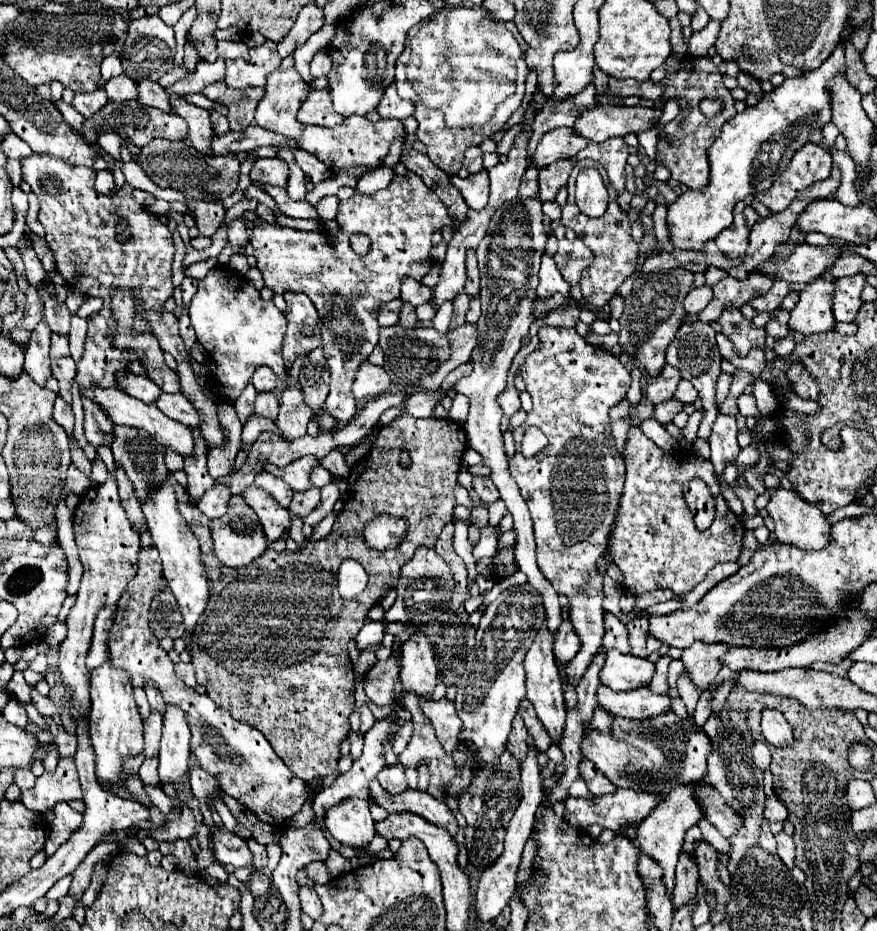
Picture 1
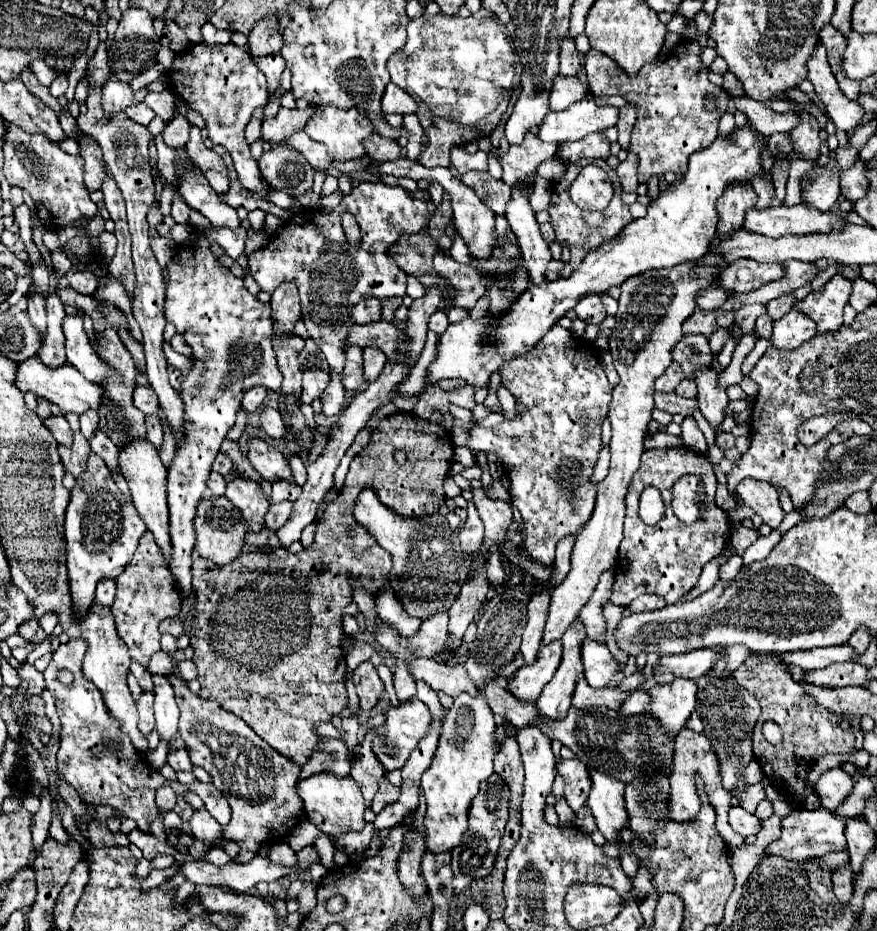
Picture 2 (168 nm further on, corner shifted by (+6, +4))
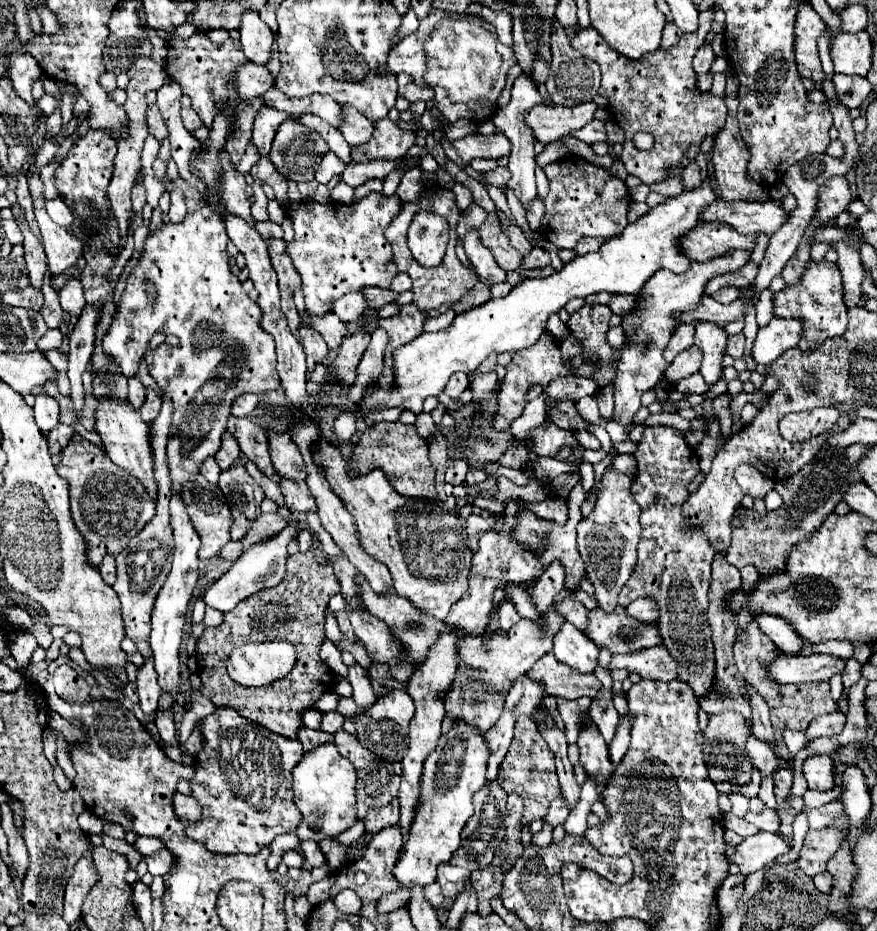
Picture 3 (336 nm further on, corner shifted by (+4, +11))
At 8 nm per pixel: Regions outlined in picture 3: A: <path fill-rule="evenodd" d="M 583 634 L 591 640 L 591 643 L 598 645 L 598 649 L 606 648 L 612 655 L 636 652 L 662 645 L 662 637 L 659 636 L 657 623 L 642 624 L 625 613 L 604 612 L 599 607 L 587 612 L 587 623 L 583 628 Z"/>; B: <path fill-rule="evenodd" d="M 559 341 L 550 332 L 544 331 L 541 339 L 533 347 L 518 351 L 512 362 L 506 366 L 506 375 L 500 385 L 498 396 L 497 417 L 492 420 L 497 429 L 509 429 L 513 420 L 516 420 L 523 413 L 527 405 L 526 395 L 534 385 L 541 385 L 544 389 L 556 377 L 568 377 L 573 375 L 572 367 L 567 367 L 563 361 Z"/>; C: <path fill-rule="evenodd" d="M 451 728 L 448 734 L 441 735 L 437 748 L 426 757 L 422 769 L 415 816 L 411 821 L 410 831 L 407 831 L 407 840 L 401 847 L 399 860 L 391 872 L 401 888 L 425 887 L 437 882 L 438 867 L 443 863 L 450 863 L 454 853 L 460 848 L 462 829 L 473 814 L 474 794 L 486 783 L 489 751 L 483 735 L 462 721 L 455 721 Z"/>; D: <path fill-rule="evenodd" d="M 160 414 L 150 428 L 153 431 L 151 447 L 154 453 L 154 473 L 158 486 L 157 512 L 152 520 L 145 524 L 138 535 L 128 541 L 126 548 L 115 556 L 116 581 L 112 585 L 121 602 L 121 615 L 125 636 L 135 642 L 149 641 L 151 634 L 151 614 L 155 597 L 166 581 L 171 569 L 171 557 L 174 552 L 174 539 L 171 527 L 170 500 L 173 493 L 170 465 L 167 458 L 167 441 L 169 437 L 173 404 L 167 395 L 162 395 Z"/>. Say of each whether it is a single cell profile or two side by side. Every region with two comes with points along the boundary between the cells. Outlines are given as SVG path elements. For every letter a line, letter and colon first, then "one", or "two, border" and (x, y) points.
A: one
B: one
C: one
D: one

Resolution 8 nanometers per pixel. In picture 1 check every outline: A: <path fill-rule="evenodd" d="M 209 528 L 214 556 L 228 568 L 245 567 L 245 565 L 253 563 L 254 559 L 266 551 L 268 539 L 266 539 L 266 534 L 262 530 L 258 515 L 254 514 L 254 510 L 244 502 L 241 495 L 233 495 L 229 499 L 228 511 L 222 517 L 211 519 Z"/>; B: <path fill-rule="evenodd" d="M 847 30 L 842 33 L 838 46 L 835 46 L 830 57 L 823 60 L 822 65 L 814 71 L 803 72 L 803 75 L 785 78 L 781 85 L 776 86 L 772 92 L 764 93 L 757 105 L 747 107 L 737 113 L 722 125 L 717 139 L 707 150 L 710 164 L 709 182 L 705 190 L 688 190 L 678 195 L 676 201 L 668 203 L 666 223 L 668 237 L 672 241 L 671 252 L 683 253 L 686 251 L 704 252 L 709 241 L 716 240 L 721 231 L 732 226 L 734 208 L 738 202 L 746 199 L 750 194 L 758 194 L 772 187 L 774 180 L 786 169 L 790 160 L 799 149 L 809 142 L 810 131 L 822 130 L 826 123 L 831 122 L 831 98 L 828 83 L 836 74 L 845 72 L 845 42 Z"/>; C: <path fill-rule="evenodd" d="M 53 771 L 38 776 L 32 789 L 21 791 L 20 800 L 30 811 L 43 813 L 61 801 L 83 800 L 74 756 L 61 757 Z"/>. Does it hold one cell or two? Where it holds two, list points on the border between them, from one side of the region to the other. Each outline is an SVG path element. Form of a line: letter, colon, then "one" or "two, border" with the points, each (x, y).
A: one
B: one
C: one

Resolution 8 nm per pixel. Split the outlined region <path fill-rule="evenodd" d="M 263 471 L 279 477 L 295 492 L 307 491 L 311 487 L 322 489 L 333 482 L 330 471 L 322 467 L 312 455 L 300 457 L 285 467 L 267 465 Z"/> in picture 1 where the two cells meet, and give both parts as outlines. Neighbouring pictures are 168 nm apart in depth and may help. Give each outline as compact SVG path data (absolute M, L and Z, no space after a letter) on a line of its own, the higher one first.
M305 455L288 463L285 467L267 465L263 471L279 477L295 492L307 491L311 488L311 470L319 465L319 460L312 455Z
M320 464L314 466L311 470L311 487L322 489L324 485L328 485L330 482L333 482L333 475L330 474L330 471Z

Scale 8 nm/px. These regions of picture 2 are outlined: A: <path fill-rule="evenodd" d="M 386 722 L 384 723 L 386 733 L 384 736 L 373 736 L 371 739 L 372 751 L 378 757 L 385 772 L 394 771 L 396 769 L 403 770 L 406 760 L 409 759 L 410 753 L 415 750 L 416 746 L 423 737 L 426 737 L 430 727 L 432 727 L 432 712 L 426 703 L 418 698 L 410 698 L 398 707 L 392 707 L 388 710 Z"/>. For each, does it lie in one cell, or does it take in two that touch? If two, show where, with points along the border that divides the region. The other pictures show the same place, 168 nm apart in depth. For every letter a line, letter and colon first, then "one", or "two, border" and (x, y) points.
A: one

